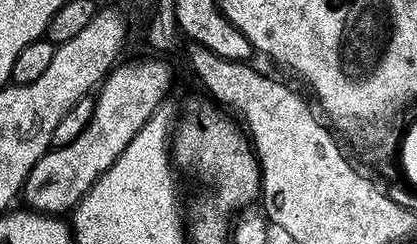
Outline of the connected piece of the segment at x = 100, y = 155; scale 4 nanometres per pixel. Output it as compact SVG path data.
M111 80L109 83L101 83L95 97L95 109L91 112L91 118L87 125L78 133L69 145L52 147L47 150L45 156L37 159L37 163L29 171L21 190L21 197L34 212L50 213L52 215L63 215L63 212L74 210L81 198L95 186L95 181L129 147L133 139L131 134L131 95L117 95L111 91Z

